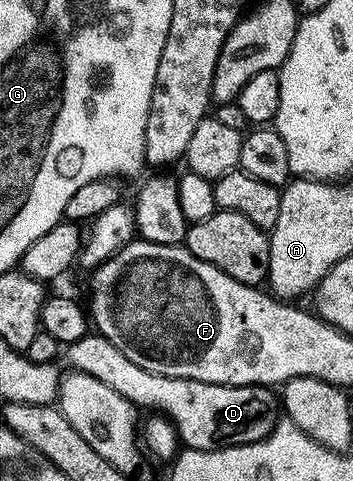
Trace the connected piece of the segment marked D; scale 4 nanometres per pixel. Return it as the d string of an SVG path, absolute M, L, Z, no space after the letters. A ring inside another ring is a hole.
M98 334L82 336L77 342L66 345L65 356L66 352L67 360L71 363L70 367L74 371L89 374L93 378L97 378L97 382L105 382L105 386L117 390L117 394L121 394L121 398L125 398L135 405L136 409L155 408L151 410L158 410L162 415L168 417L172 426L175 427L175 433L179 435L180 441L187 448L210 452L213 448L229 448L232 444L252 444L270 436L281 419L280 401L277 399L276 393L274 396L271 393L274 391L267 386L206 384L196 380L175 380L171 376L153 374L149 370L137 366L137 362L129 362L129 358L125 358L125 354L121 354L121 350L117 350L117 346L113 346L113 342L109 342L104 336Z

